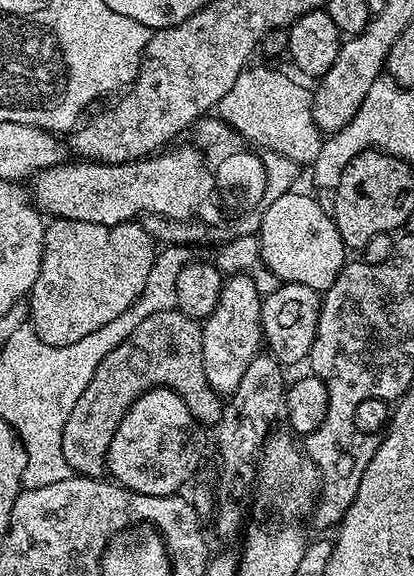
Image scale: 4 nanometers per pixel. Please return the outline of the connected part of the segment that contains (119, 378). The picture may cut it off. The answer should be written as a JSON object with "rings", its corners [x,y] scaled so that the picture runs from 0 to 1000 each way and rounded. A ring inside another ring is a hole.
{"rings":[[[425,535],[348,552],[287,601],[268,608],[229,642],[220,663],[181,698],[152,740],[152,792],[188,826],[251,828],[258,781],[287,733],[348,681],[370,674],[411,674],[452,698],[461,719],[488,740],[522,738],[534,726],[536,682],[505,665],[490,635],[488,564]]]}

